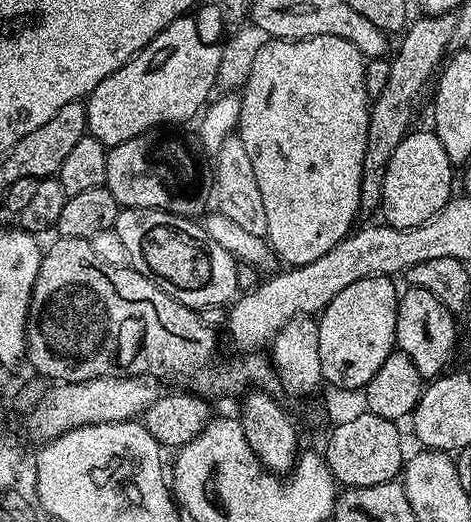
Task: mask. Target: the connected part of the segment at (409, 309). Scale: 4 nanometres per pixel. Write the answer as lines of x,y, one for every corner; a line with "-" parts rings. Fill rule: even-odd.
413,288
401,291
396,316
396,346
416,364
416,372
420,372
424,380
439,377
449,367
446,365
454,354
454,322
455,315
431,292

